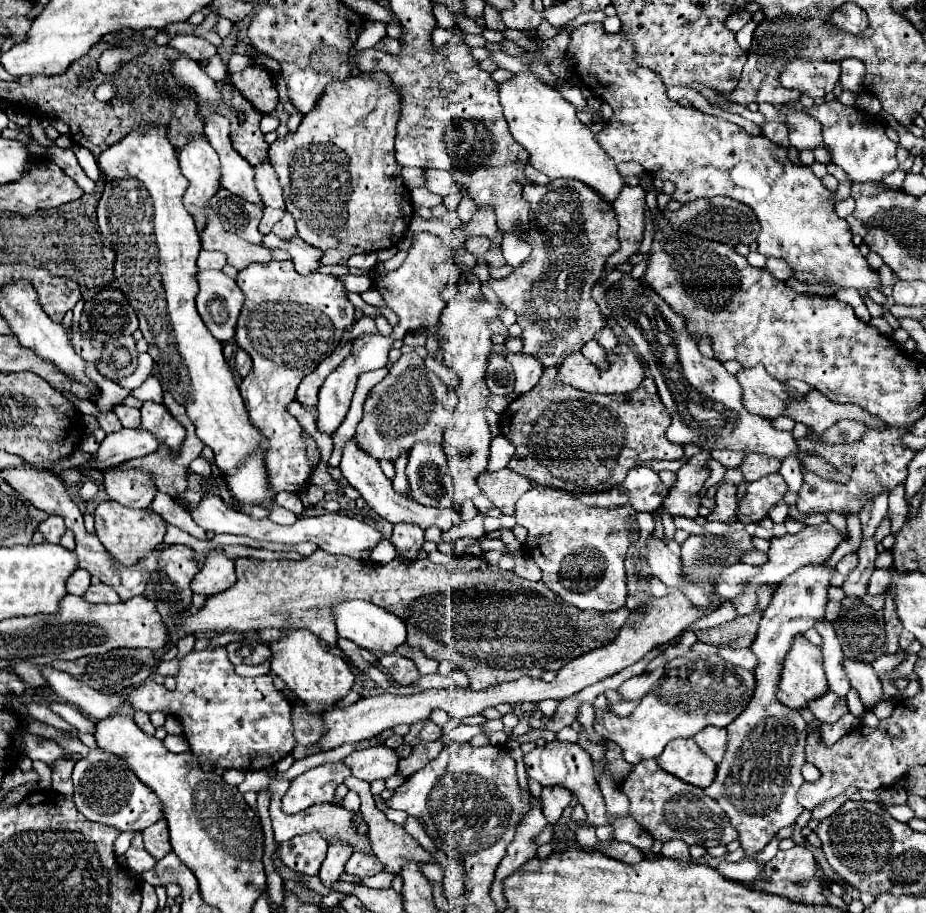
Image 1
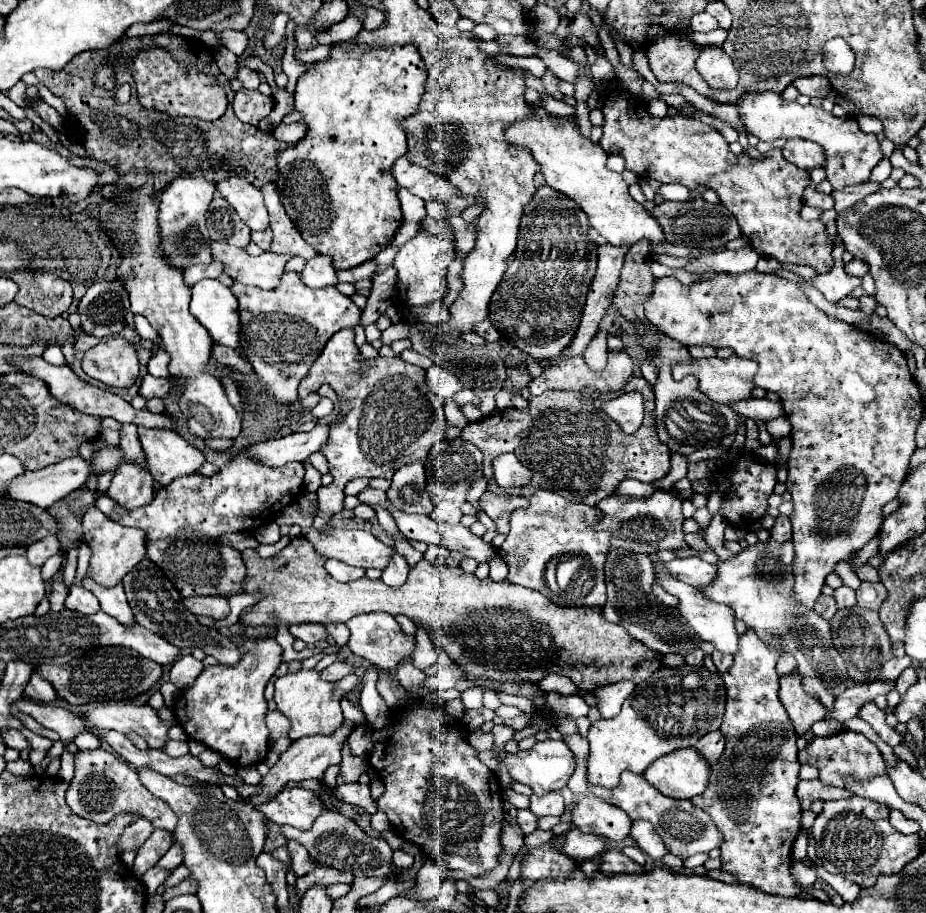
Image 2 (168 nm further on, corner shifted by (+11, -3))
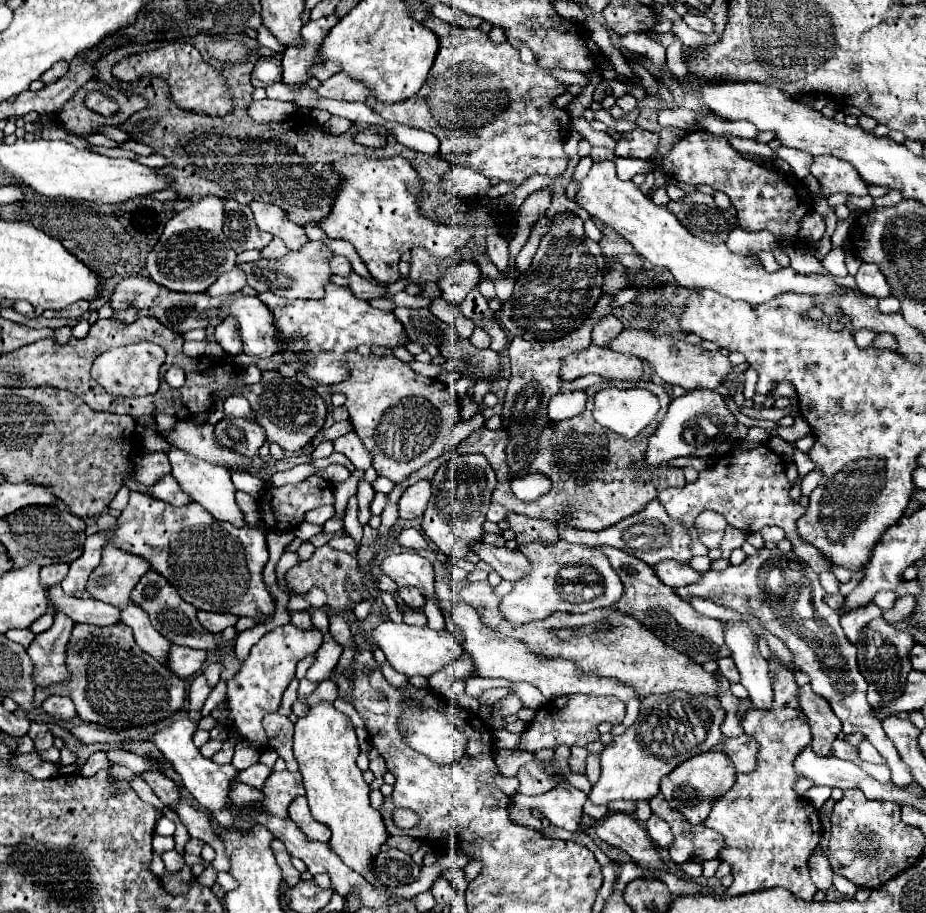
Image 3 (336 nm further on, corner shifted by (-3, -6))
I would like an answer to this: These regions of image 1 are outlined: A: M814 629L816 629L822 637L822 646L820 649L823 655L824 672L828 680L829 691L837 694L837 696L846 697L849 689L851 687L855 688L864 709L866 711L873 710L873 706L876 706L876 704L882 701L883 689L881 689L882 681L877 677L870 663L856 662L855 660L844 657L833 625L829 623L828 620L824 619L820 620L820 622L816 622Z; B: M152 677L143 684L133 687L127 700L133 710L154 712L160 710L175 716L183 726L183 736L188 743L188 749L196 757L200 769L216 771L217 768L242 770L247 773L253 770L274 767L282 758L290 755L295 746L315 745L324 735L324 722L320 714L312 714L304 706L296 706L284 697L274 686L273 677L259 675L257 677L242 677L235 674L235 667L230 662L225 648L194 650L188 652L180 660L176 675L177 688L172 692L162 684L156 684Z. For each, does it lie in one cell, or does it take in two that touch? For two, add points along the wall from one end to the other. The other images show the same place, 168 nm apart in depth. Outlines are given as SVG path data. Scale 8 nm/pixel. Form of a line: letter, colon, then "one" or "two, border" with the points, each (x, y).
A: two, border (844, 657), (841, 661), (845, 676), (851, 686)
B: two, border (293, 704), (289, 717), (292, 725), (292, 734), (297, 744)

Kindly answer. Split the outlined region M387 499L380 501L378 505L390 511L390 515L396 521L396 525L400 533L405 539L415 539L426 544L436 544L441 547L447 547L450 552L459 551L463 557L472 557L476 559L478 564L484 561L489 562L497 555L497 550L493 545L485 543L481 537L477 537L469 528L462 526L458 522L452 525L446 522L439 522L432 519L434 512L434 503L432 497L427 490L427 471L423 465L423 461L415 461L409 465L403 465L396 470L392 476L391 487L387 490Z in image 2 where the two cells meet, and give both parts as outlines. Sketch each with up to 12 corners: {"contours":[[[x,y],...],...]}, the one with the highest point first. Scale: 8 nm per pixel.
{"contours":[[[423,461],[392,476],[387,497],[406,513],[431,516]],[[388,498],[378,505],[390,511],[407,540],[459,551],[478,564],[498,549],[469,528],[406,513]]]}

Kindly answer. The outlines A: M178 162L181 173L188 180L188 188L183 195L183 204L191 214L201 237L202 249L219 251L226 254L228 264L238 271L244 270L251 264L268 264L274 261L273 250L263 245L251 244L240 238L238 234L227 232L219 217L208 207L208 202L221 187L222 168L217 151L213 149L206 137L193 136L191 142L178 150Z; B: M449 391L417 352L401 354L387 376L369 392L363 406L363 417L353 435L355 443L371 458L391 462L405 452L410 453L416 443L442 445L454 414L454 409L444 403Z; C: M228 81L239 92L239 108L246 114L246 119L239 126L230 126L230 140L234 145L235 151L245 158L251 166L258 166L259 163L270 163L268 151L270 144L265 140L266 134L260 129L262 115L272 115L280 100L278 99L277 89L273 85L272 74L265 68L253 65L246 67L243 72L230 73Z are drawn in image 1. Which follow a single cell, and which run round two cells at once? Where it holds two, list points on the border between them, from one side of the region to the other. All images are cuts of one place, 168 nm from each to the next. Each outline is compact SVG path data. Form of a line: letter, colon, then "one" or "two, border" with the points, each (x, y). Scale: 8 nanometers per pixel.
A: two, border (208, 207), (205, 210), (207, 212), (206, 224), (199, 232)
B: one
C: two, border (238, 92), (250, 103), (261, 115)

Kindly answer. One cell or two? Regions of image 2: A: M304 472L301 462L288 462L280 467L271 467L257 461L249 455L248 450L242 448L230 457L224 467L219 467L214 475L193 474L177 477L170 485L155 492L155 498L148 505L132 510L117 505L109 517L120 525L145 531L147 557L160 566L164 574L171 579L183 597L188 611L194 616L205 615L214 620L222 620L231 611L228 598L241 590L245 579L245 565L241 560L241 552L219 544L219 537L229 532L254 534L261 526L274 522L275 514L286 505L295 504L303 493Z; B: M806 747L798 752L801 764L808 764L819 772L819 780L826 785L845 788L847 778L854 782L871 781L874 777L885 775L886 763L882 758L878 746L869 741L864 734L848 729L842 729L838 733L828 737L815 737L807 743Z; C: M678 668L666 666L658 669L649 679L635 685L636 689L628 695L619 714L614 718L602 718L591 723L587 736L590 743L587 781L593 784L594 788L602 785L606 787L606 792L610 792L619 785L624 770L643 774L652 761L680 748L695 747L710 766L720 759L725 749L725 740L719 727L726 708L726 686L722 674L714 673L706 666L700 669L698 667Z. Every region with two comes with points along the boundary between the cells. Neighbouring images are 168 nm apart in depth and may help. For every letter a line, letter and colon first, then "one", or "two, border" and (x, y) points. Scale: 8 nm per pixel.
A: two, border (228, 597), (225, 594), (216, 593), (192, 595), (183, 598)
B: one
C: two, border (718, 730), (711, 730), (704, 734), (694, 744), (695, 746)

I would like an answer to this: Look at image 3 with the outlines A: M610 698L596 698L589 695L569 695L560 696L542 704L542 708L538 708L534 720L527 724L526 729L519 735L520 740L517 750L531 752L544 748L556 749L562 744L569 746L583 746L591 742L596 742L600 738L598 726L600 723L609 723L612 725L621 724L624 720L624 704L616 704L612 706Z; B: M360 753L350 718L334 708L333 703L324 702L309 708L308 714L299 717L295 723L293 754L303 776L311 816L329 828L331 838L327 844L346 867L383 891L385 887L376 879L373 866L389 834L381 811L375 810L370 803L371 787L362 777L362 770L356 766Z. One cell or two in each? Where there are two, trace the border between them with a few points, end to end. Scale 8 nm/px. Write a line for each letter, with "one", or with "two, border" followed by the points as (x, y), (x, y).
A: one
B: one

